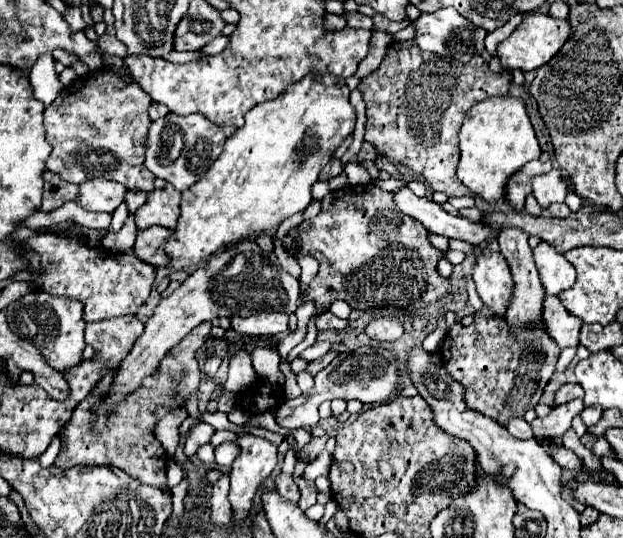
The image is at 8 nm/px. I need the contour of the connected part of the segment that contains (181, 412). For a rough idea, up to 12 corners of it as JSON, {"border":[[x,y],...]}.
{"border":[[185,407],[167,413],[157,423],[155,435],[169,457],[179,445],[179,425]]}

